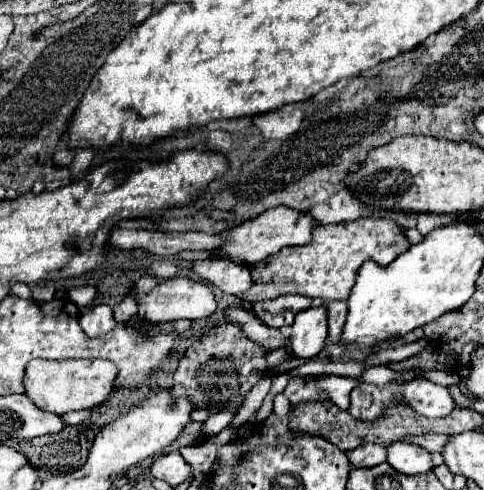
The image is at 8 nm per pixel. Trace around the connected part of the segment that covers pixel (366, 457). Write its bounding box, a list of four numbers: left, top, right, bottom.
[349,444,385,468]

